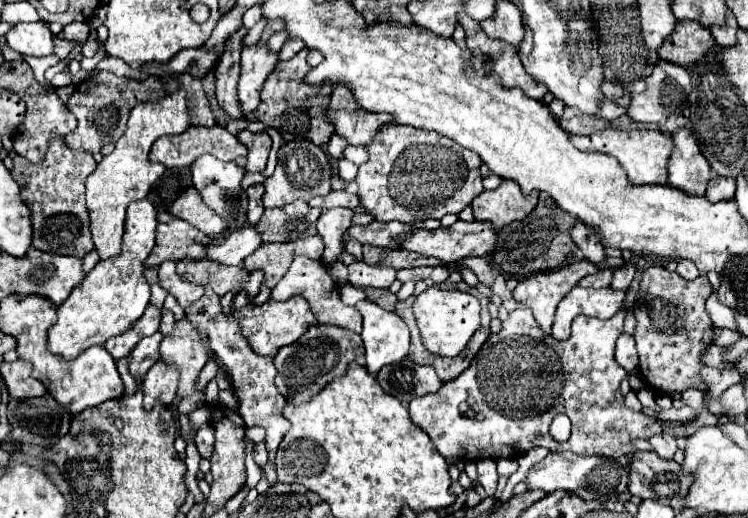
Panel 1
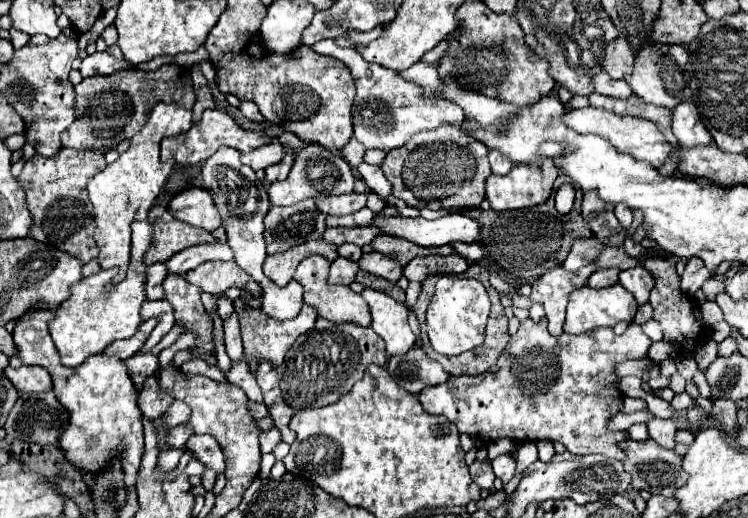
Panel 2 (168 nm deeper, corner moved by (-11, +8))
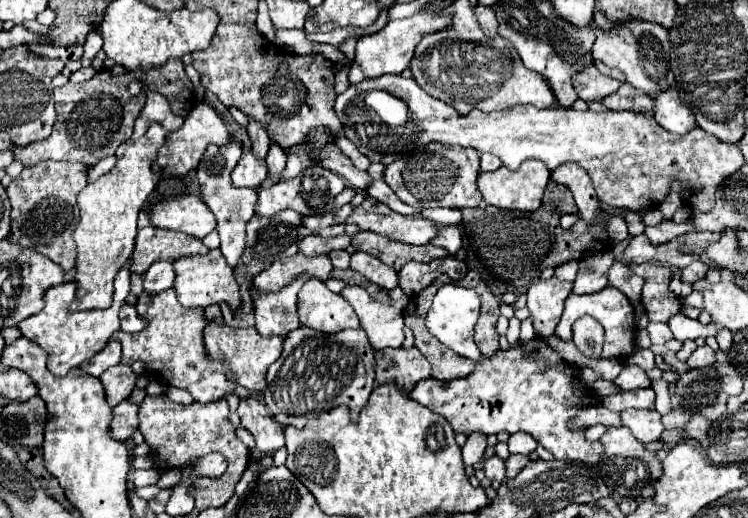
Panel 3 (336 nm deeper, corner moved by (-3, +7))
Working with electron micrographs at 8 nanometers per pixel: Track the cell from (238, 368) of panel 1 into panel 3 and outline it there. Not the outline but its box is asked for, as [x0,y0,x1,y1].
[236,398,284,452]

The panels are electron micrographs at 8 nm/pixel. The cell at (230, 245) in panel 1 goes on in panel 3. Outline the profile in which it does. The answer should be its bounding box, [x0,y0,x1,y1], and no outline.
[144,260,174,296]

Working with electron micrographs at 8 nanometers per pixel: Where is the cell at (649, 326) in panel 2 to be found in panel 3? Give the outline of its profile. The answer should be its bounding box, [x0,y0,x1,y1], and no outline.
[648,322,672,344]

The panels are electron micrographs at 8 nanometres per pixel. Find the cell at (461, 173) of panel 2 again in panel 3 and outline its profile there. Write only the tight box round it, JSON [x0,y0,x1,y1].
[384,144,482,208]

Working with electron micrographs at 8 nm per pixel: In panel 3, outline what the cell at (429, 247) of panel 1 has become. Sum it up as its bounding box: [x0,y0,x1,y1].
[346,196,436,244]

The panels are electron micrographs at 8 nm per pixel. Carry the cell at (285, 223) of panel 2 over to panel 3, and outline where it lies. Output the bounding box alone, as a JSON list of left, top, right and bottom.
[234,210,314,314]

